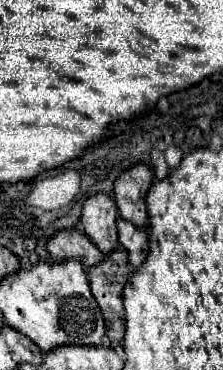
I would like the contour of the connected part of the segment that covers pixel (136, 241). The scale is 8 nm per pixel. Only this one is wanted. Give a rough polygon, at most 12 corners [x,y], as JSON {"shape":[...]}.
{"shape":[[119,217],[119,243],[129,265],[137,267],[147,255],[147,229]]}

